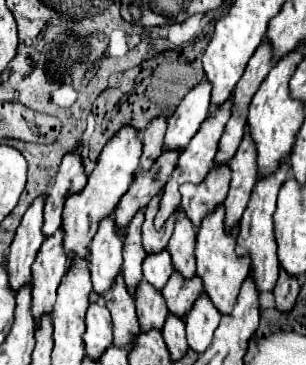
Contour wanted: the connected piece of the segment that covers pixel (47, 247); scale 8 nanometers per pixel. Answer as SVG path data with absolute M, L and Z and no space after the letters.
M60 228L52 238L46 238L32 264L32 314L36 318L36 328L44 314L52 314L56 288L66 274L68 260L62 250L62 234Z

